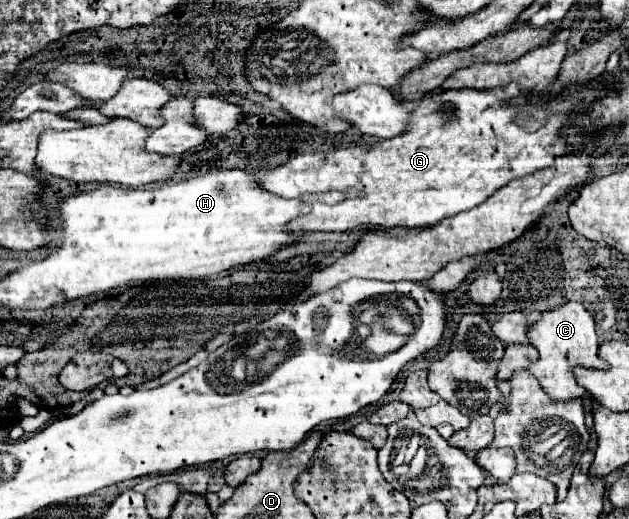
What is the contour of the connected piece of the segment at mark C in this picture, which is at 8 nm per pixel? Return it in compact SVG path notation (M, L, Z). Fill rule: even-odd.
M568 302L550 312L542 312L542 320L530 326L528 338L530 344L540 352L540 358L530 366L530 374L538 378L542 390L546 390L546 394L550 394L550 398L554 400L566 398L582 400L584 396L588 396L588 392L576 384L574 378L576 366L594 370L606 368L606 362L598 358L598 338L594 332L594 320L590 312L578 302Z

